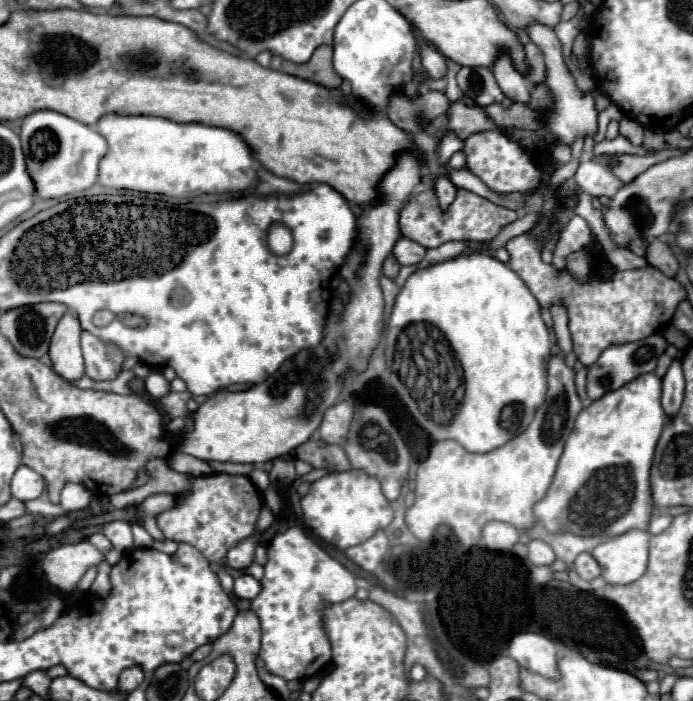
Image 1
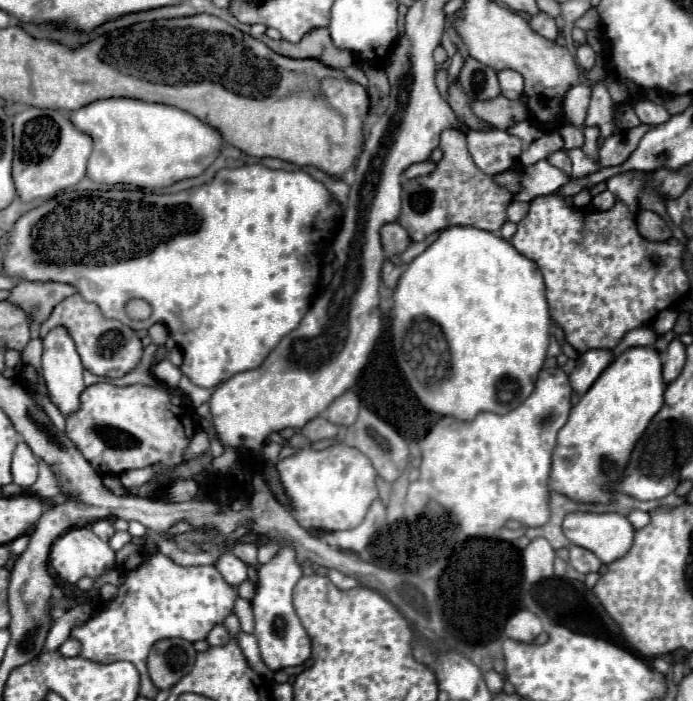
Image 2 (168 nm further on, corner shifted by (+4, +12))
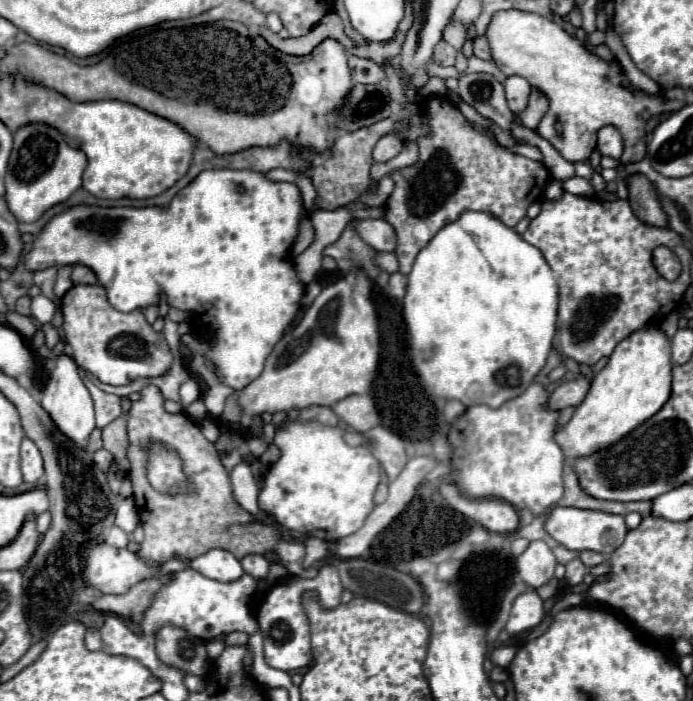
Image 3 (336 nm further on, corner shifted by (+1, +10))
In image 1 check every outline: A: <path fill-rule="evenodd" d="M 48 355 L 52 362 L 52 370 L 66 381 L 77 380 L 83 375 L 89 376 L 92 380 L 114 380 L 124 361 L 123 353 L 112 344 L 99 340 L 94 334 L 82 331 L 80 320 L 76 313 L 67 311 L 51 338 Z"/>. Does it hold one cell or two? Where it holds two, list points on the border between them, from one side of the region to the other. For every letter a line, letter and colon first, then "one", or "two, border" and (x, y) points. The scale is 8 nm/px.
A: two, border (82, 331), (79, 337), (79, 345), (83, 358), (84, 374)

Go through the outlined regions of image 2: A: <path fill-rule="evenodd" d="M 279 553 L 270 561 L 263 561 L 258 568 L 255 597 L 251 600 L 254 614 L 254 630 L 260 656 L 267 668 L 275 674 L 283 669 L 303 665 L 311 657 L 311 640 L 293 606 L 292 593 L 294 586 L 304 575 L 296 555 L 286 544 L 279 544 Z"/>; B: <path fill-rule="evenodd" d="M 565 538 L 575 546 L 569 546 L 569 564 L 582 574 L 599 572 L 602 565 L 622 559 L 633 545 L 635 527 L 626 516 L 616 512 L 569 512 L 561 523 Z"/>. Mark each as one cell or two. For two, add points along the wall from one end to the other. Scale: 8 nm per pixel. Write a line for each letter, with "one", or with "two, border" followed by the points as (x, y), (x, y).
A: one
B: two, border (575, 546), (585, 547), (602, 564)

